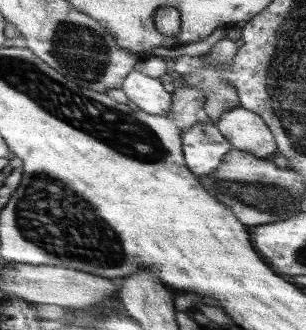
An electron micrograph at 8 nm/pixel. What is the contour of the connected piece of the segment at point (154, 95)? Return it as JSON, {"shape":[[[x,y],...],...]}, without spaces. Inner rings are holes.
{"shape":[[[131,70],[123,78],[120,88],[128,101],[147,115],[164,116],[169,111],[172,94],[165,90],[165,85],[159,78]]]}

